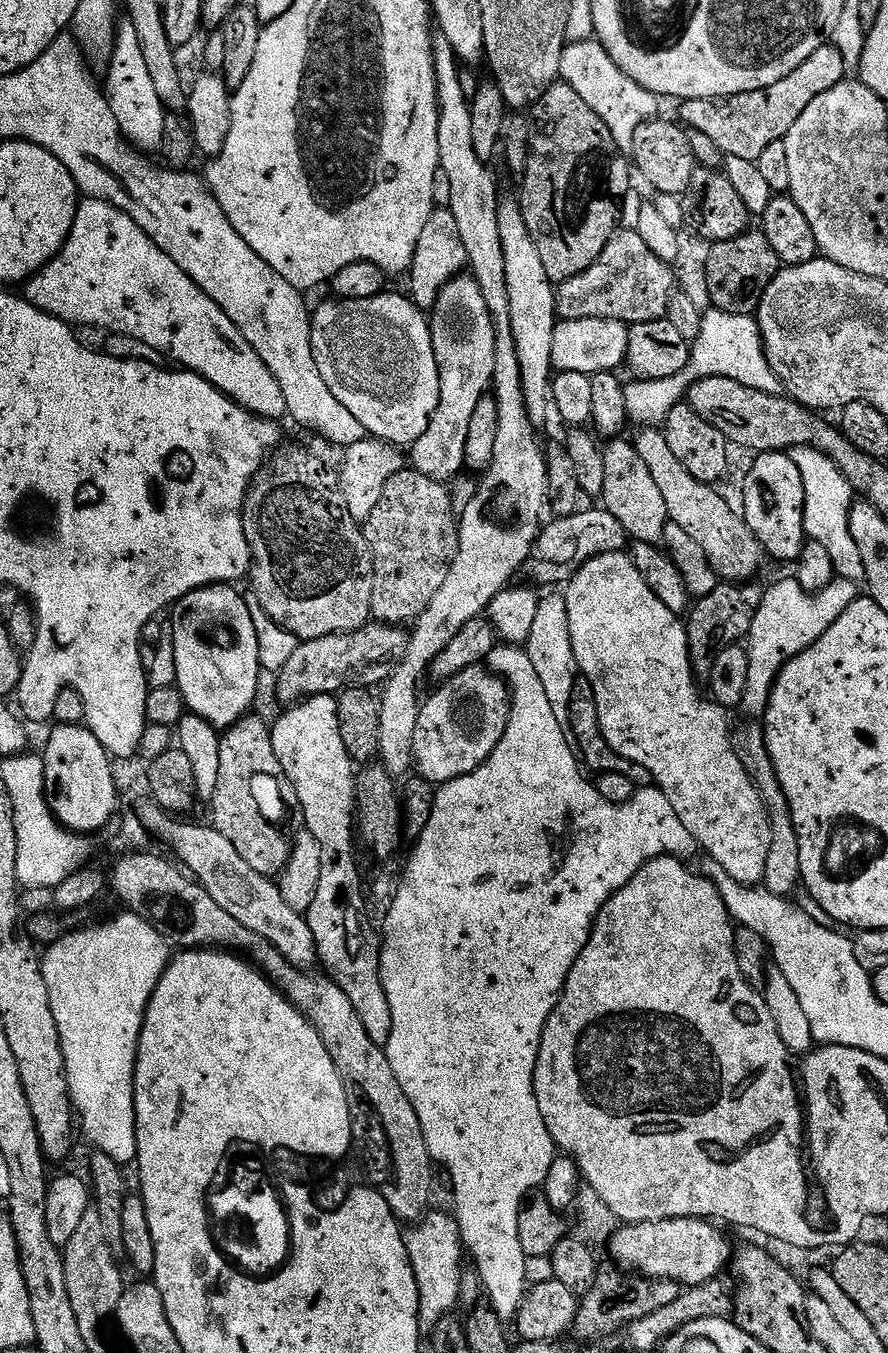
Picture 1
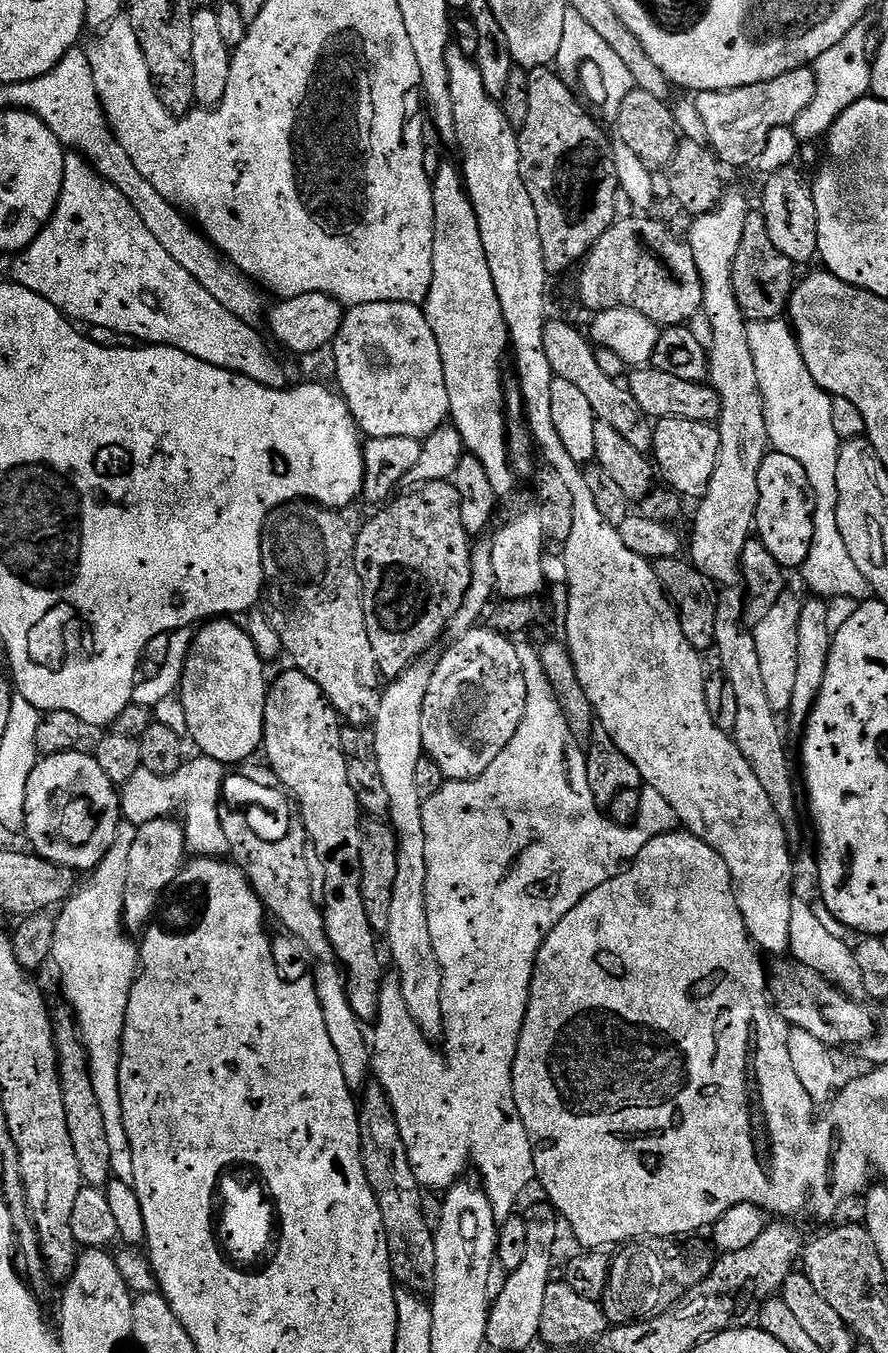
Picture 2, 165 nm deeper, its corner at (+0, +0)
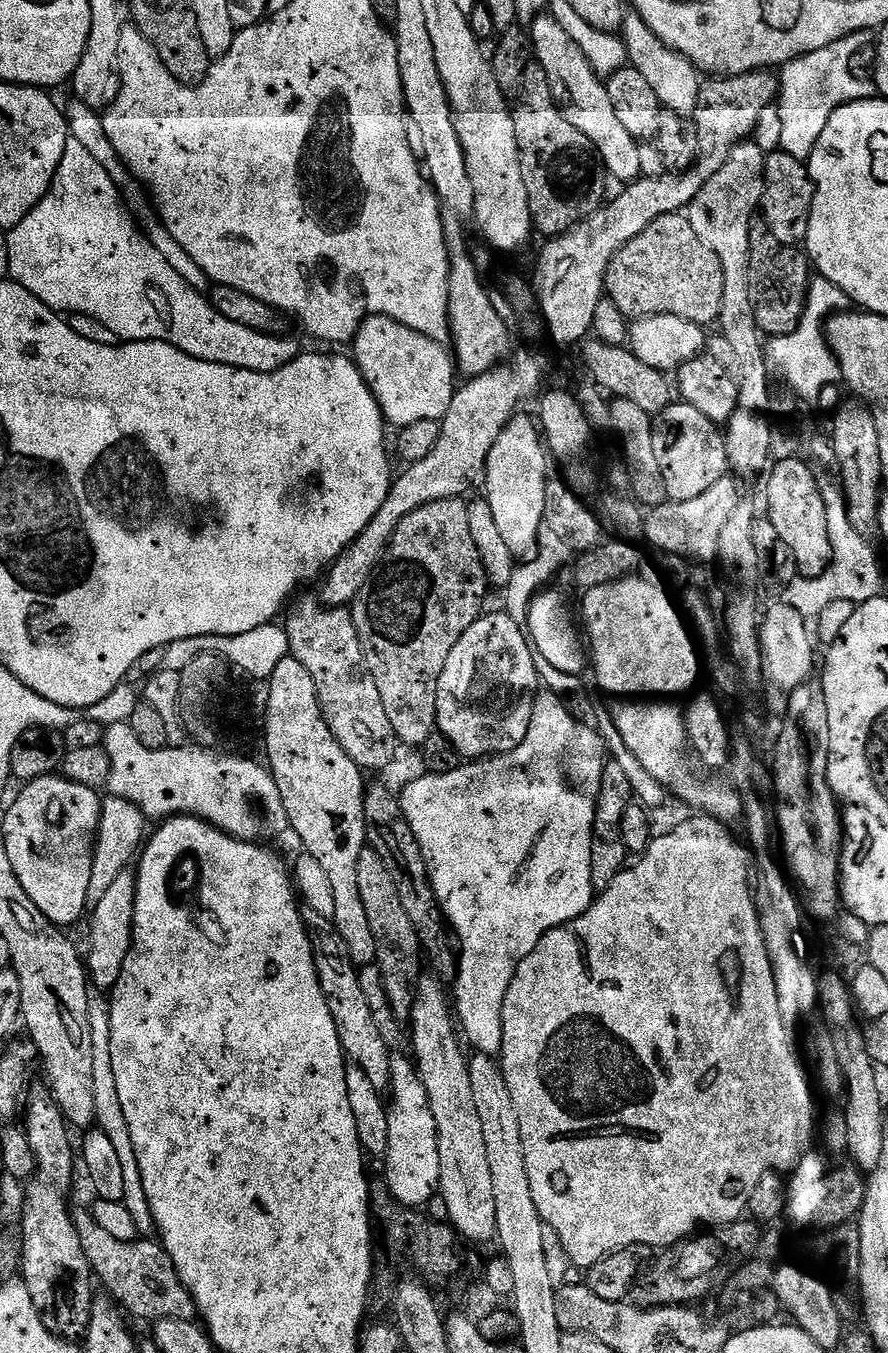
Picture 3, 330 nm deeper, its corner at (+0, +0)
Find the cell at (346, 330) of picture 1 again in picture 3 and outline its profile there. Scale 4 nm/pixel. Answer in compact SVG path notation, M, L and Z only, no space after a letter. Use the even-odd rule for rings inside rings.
M369 316L361 322L359 330L356 331L355 340L351 341L351 348L356 368L380 404L380 412L384 415L385 421L391 427L393 424L393 429L399 430L406 426L414 426L414 422L444 419L446 410L452 401L452 395L458 387L458 376L454 371L453 357L441 345L426 338L426 334L418 334L418 330L410 330L390 318Z

